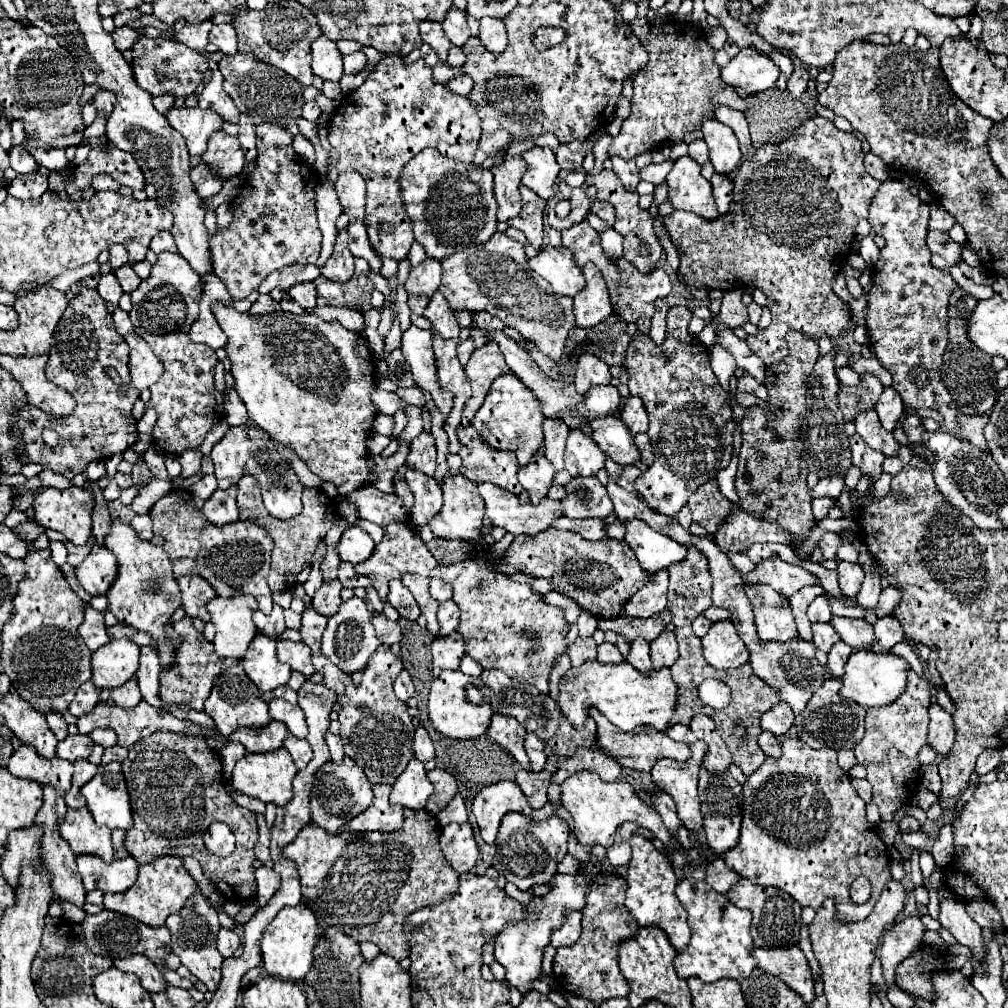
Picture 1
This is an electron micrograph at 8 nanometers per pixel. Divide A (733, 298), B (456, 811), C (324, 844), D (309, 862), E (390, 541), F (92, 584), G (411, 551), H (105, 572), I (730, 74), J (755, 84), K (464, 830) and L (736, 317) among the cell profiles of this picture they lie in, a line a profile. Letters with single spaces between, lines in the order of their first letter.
A L
B
C D
E G
F H
I J
K

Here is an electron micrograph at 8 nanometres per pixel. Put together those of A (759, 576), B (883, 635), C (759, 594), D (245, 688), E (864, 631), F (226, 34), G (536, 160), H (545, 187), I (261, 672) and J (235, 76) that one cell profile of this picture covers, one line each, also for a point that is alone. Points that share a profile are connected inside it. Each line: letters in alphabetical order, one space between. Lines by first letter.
A
B
C
D
E
F
G H
I
J

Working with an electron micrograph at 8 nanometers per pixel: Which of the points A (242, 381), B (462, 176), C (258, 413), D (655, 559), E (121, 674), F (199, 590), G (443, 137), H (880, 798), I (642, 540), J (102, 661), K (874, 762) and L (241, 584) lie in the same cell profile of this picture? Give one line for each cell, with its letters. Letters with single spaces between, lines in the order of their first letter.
A C
B
D I
E J
F
G
H K
L

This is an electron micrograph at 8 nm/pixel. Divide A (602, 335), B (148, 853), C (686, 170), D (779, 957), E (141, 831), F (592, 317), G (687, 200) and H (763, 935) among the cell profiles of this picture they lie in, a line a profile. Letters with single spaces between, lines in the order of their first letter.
A
B E
C G
D
F
H

